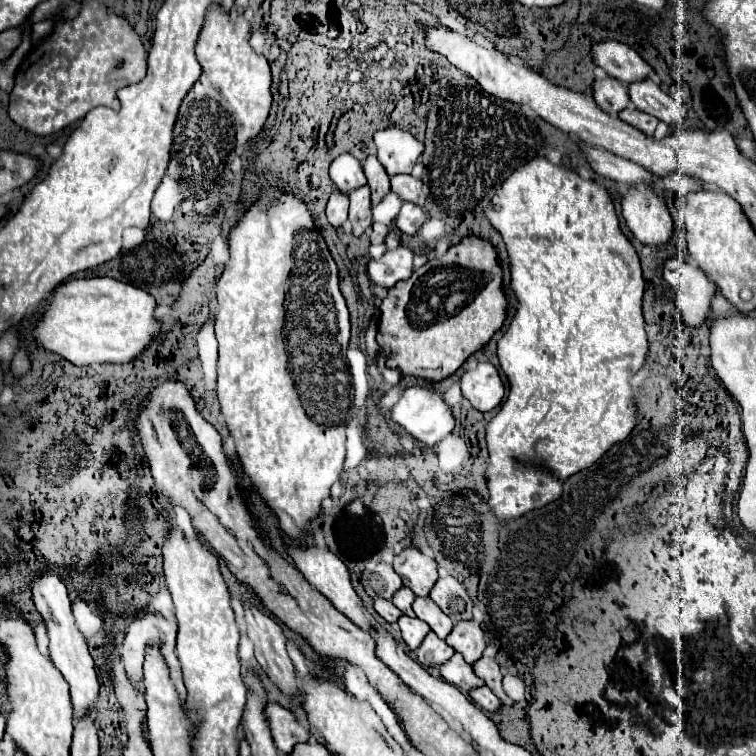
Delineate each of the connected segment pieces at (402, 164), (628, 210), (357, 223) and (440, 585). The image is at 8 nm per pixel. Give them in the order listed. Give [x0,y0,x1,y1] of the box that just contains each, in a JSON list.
[[373,128,423,176],[623,186,673,250],[349,188,371,236],[431,578,473,622]]

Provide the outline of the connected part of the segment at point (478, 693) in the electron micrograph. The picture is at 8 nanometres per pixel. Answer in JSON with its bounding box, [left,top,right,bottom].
[469,686,501,712]

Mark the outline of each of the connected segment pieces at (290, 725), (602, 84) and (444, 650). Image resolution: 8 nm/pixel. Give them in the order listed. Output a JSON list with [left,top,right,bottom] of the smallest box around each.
[[265,702,309,754],[593,76,629,114],[417,632,455,666]]

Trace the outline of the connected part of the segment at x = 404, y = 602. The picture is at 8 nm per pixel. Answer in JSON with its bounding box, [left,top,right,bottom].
[391,586,415,616]

